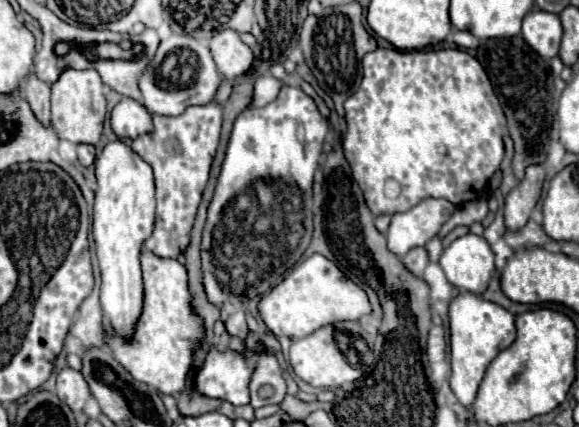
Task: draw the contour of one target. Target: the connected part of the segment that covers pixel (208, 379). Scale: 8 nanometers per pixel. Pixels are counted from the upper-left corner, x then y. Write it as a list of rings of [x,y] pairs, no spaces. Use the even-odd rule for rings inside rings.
[[[212,347],[196,375],[196,387],[206,397],[230,401],[232,405],[246,405],[250,403],[250,375],[252,369],[246,365],[242,353],[230,349],[220,353]]]

